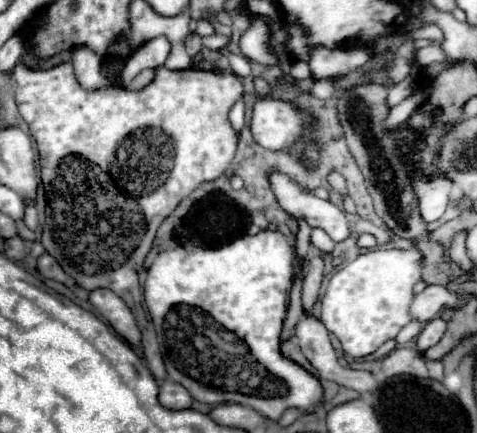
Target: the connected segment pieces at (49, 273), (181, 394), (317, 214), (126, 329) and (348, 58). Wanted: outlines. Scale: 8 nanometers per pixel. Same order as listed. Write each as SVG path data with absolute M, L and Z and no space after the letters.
M43 253L39 259L37 259L37 269L43 277L49 277L49 279L55 279L55 281L61 281L65 283L69 277L67 273L63 273L61 265L49 255L49 253Z
M167 379L161 383L159 389L159 403L167 409L173 411L181 411L181 409L189 409L193 403L193 397L187 393L187 389L183 389L183 385Z
M271 169L269 171L269 185L277 203L283 211L293 215L295 219L307 221L311 227L319 227L327 231L327 235L339 243L349 237L349 227L345 213L337 209L331 201L315 197L311 191L303 189L297 181L289 175Z
M111 289L89 291L89 303L101 313L101 317L131 345L141 345L141 331L133 319L131 309Z
M313 47L311 49L311 79L329 79L329 77L345 77L353 69L365 65L371 59L369 49L353 47L353 49L327 49L327 47Z

